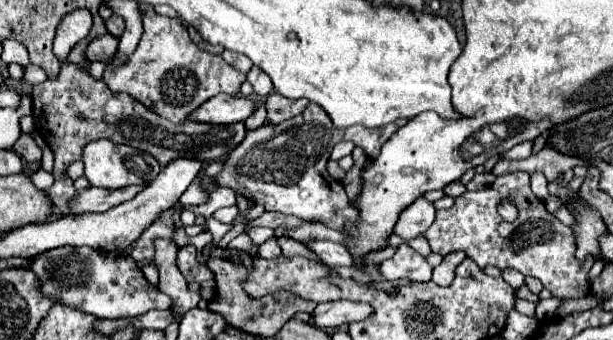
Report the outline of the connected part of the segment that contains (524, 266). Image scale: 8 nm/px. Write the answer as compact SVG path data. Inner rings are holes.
M508 173L502 177L496 177L496 181L482 189L482 191L466 191L460 197L456 197L454 205L446 211L436 213L434 229L428 229L424 235L432 247L434 253L448 255L452 251L464 251L468 257L472 257L480 269L486 269L488 265L496 265L500 271L512 267L518 269L524 275L532 275L542 281L542 285L552 291L554 297L560 299L582 299L590 291L590 269L594 265L594 257L586 257L584 261L578 261L576 251L576 239L570 227L566 227L560 219L550 215L530 189L530 175L528 173ZM510 197L518 205L518 219L508 223L504 221L496 207L498 201Z

